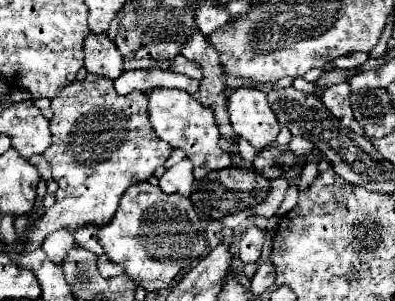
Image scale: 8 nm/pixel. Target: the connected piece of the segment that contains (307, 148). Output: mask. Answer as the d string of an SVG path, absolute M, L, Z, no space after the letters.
M294 136L292 140L290 140L290 144L288 144L288 148L302 158L302 156L308 155L312 149L314 148L311 141L306 140L305 138L300 138L300 136Z

